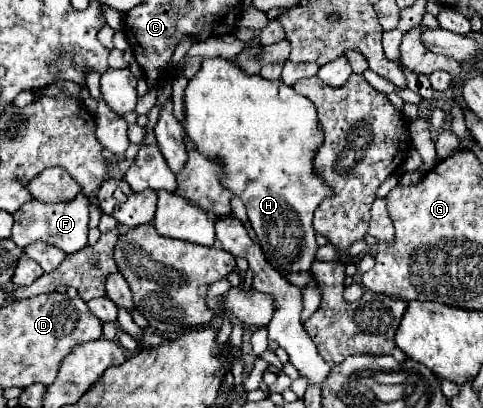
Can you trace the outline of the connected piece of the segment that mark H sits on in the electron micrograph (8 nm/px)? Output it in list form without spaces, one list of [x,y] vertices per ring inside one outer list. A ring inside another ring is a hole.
[[[205,58],[201,62],[199,72],[189,80],[183,92],[183,106],[183,128],[187,136],[205,156],[221,156],[225,160],[227,176],[223,178],[223,186],[243,200],[249,222],[271,266],[281,274],[309,270],[317,250],[313,212],[323,198],[333,194],[331,188],[313,176],[313,156],[323,142],[315,106],[283,80],[265,80],[259,78],[259,74],[247,74],[225,58]]]

